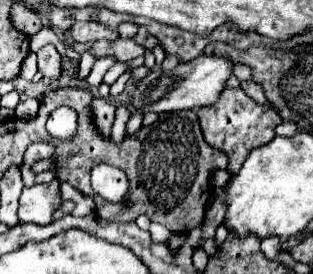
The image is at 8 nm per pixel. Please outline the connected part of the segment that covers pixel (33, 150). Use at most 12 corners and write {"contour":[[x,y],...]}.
{"contour":[[31,143],[25,159],[45,159],[51,155],[51,143]]}

